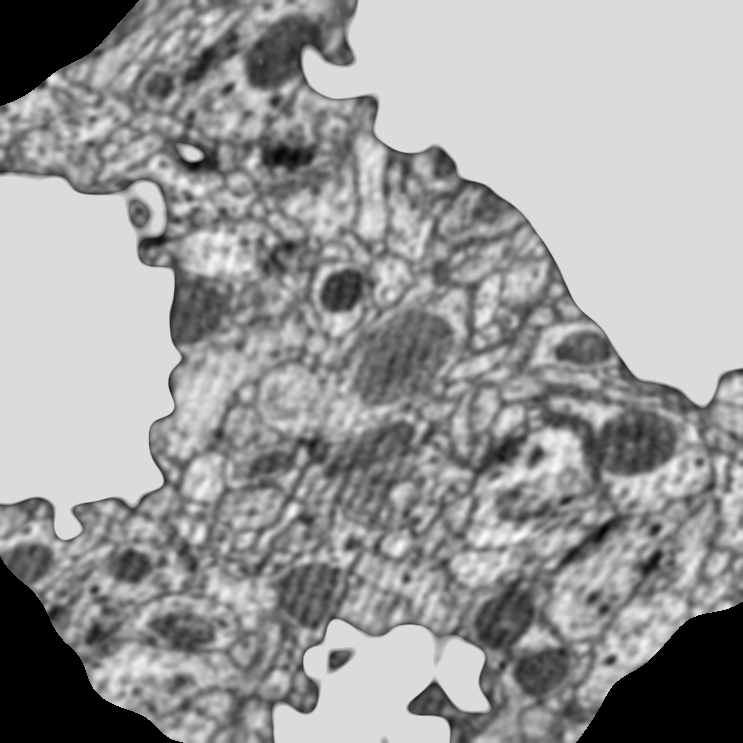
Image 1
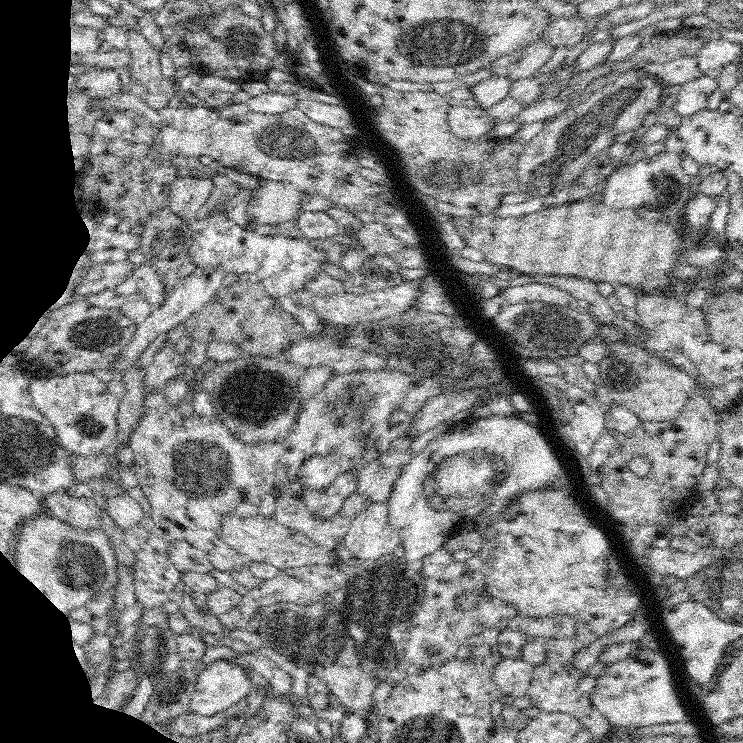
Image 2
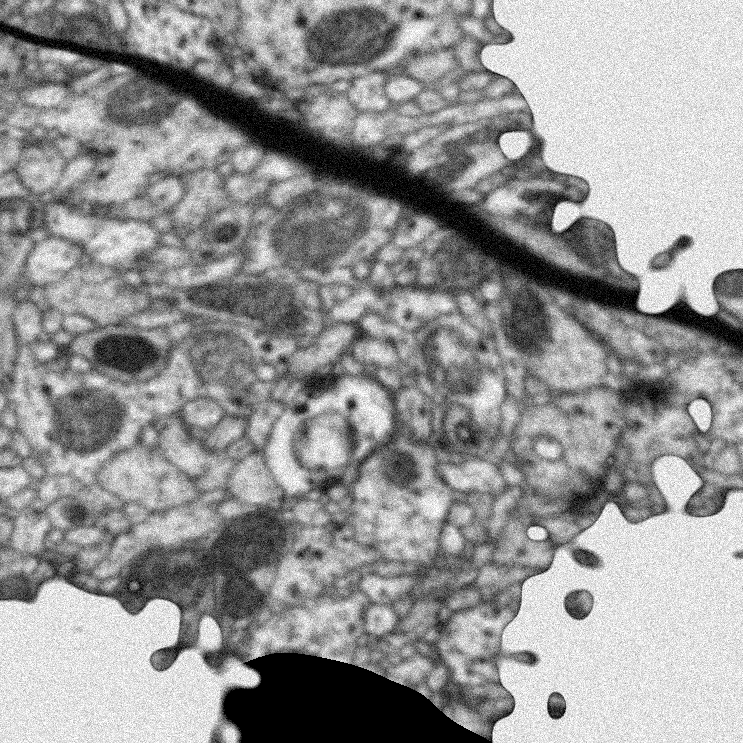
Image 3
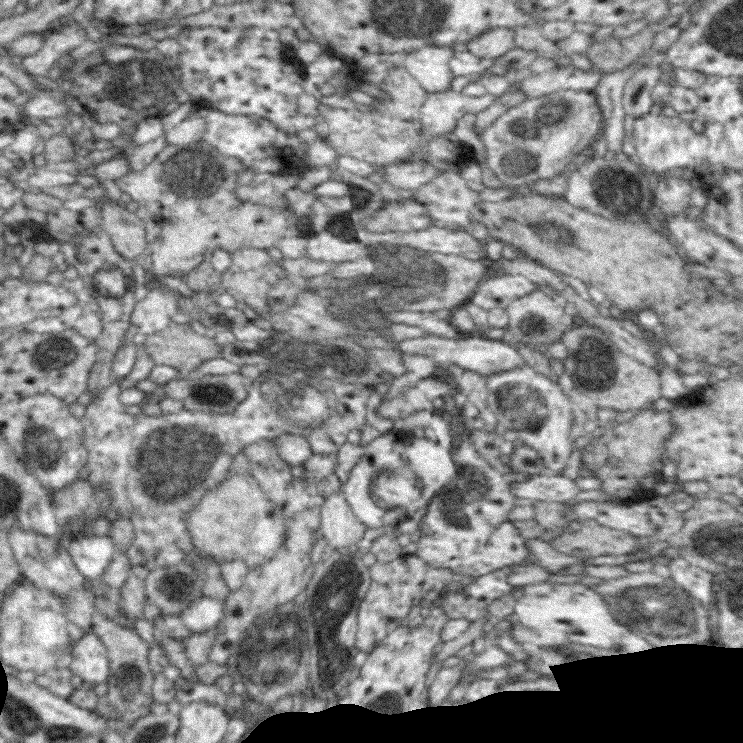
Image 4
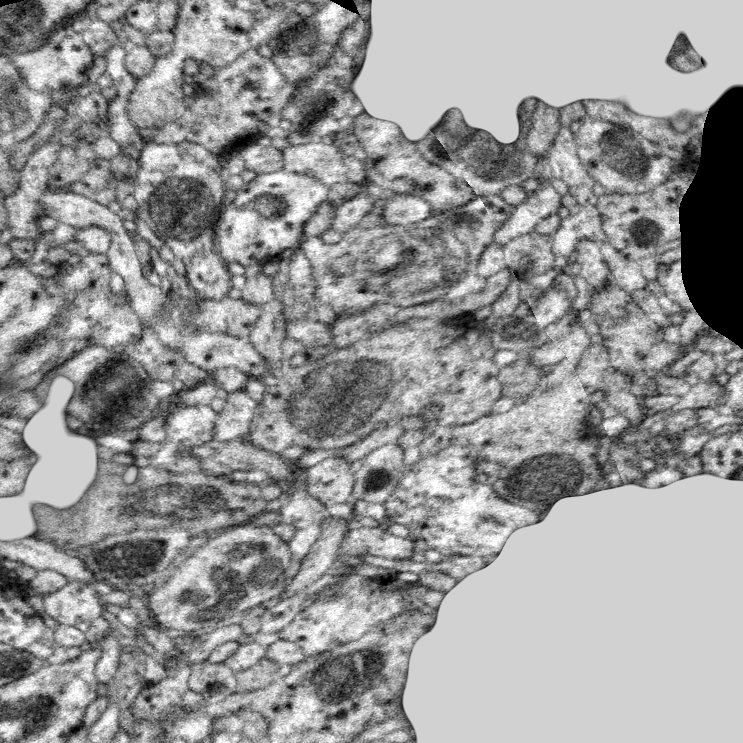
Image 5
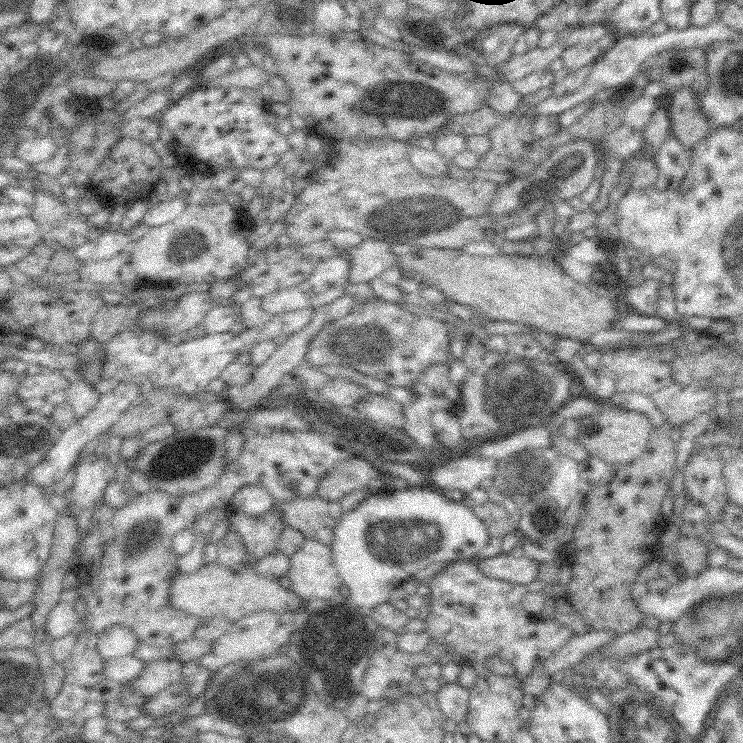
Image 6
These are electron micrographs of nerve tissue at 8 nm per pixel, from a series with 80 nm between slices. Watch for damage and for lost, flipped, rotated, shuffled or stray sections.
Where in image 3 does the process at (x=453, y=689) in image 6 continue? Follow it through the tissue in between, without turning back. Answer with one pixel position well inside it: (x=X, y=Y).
(x=379, y=619)

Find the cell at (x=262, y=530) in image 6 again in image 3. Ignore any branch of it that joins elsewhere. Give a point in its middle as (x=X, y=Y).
(x=231, y=428)

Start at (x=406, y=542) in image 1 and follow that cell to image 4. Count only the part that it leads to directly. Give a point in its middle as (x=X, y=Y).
(x=293, y=449)

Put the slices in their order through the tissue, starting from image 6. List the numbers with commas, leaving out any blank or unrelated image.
6, 2, 3, 4, 1, 5

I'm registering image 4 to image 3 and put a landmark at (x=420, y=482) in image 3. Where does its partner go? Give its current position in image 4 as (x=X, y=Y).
(x=477, y=492)

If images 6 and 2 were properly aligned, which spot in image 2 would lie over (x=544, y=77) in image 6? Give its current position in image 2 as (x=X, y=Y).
(x=604, y=1)

